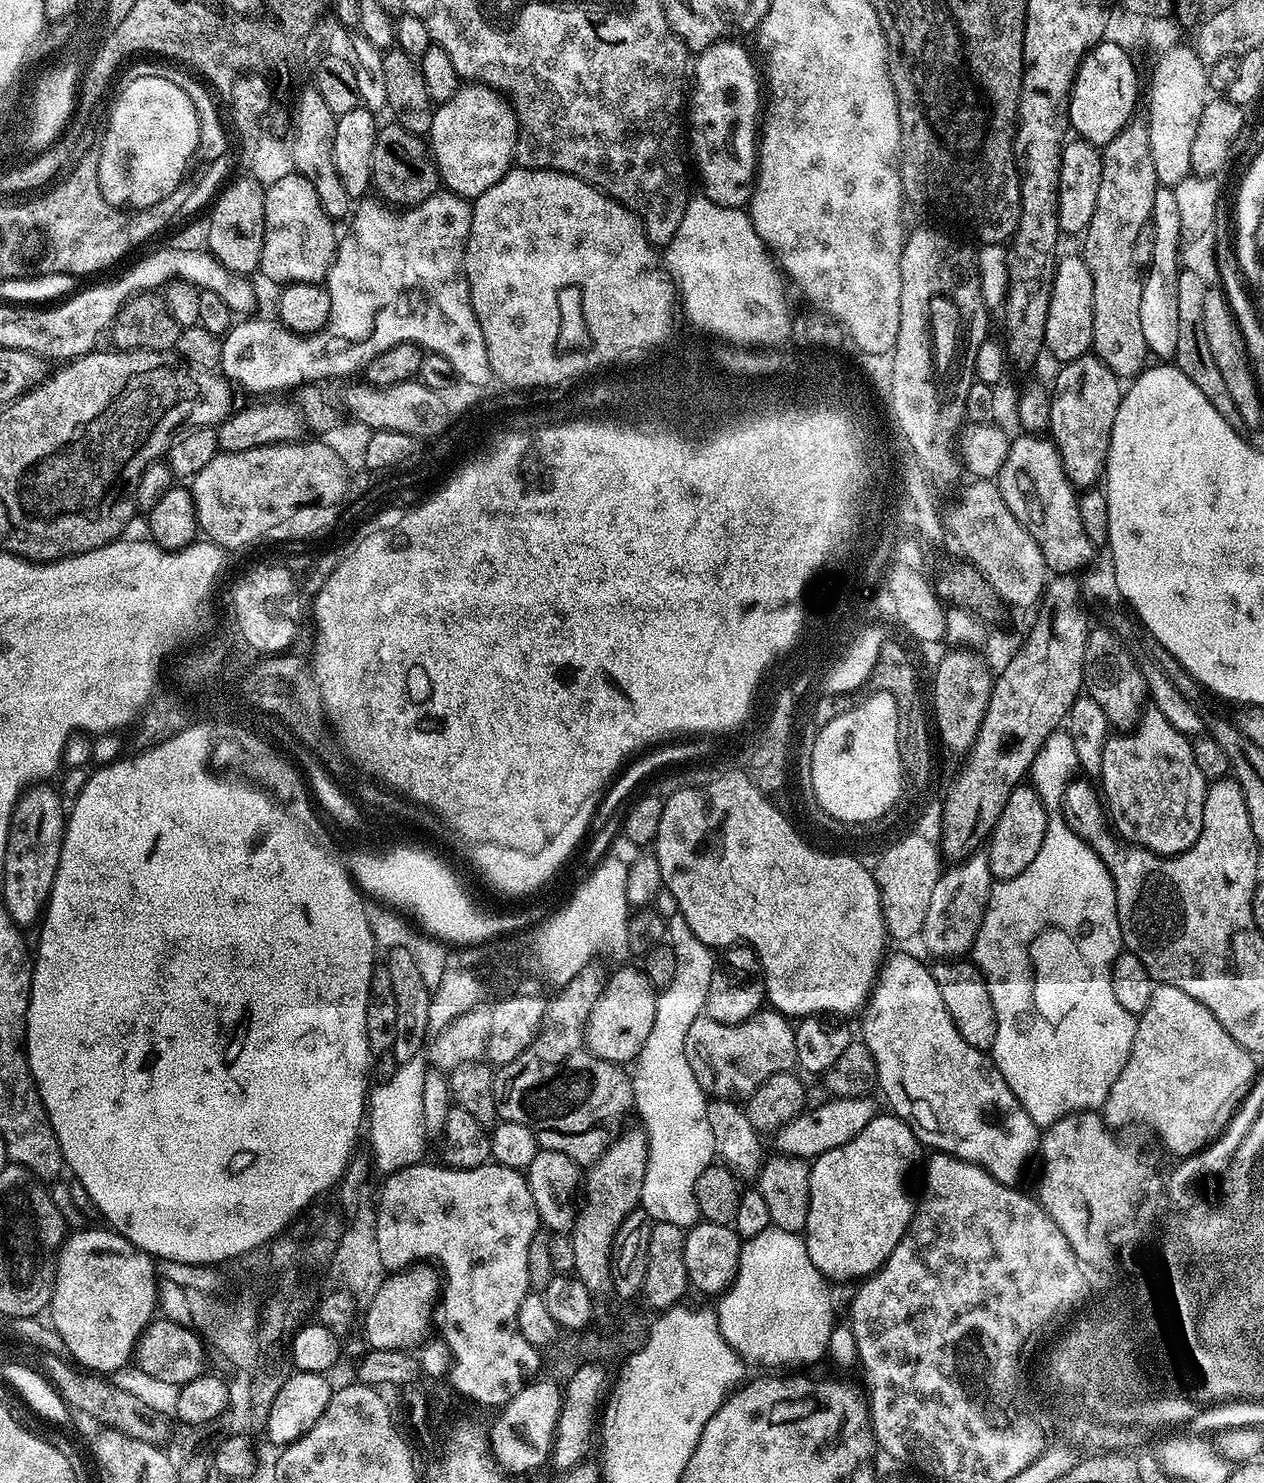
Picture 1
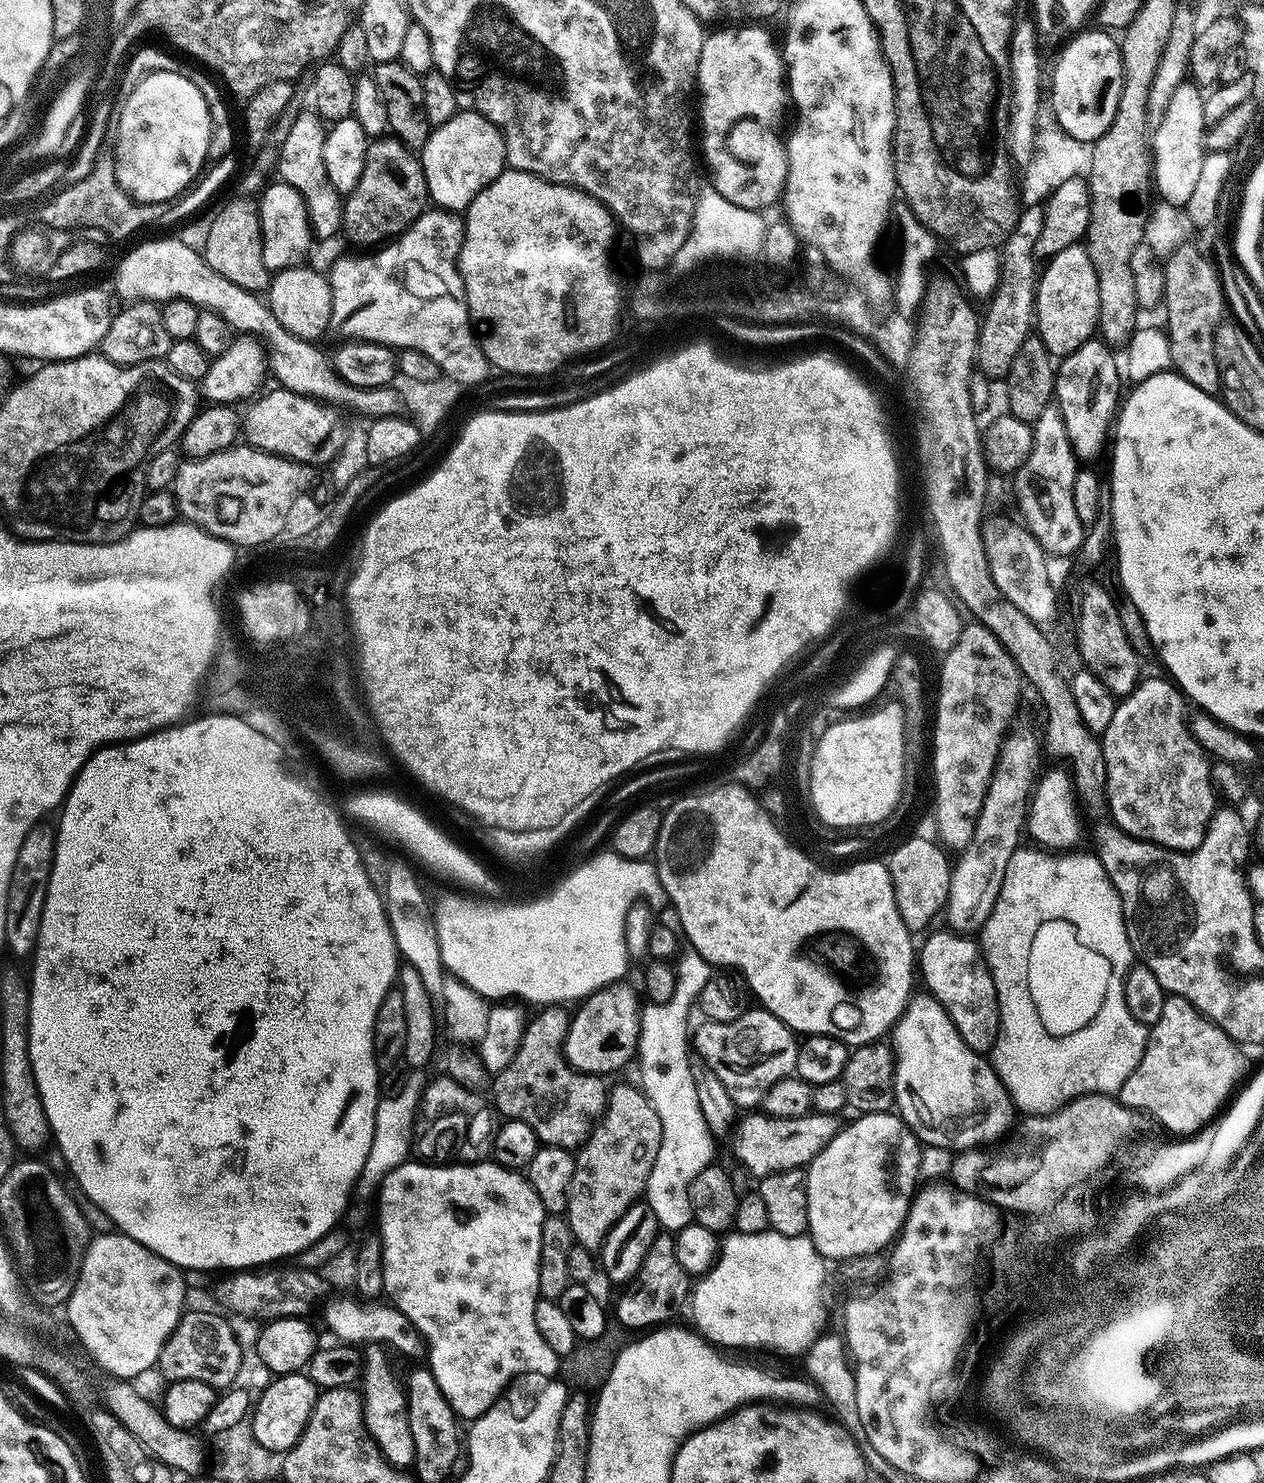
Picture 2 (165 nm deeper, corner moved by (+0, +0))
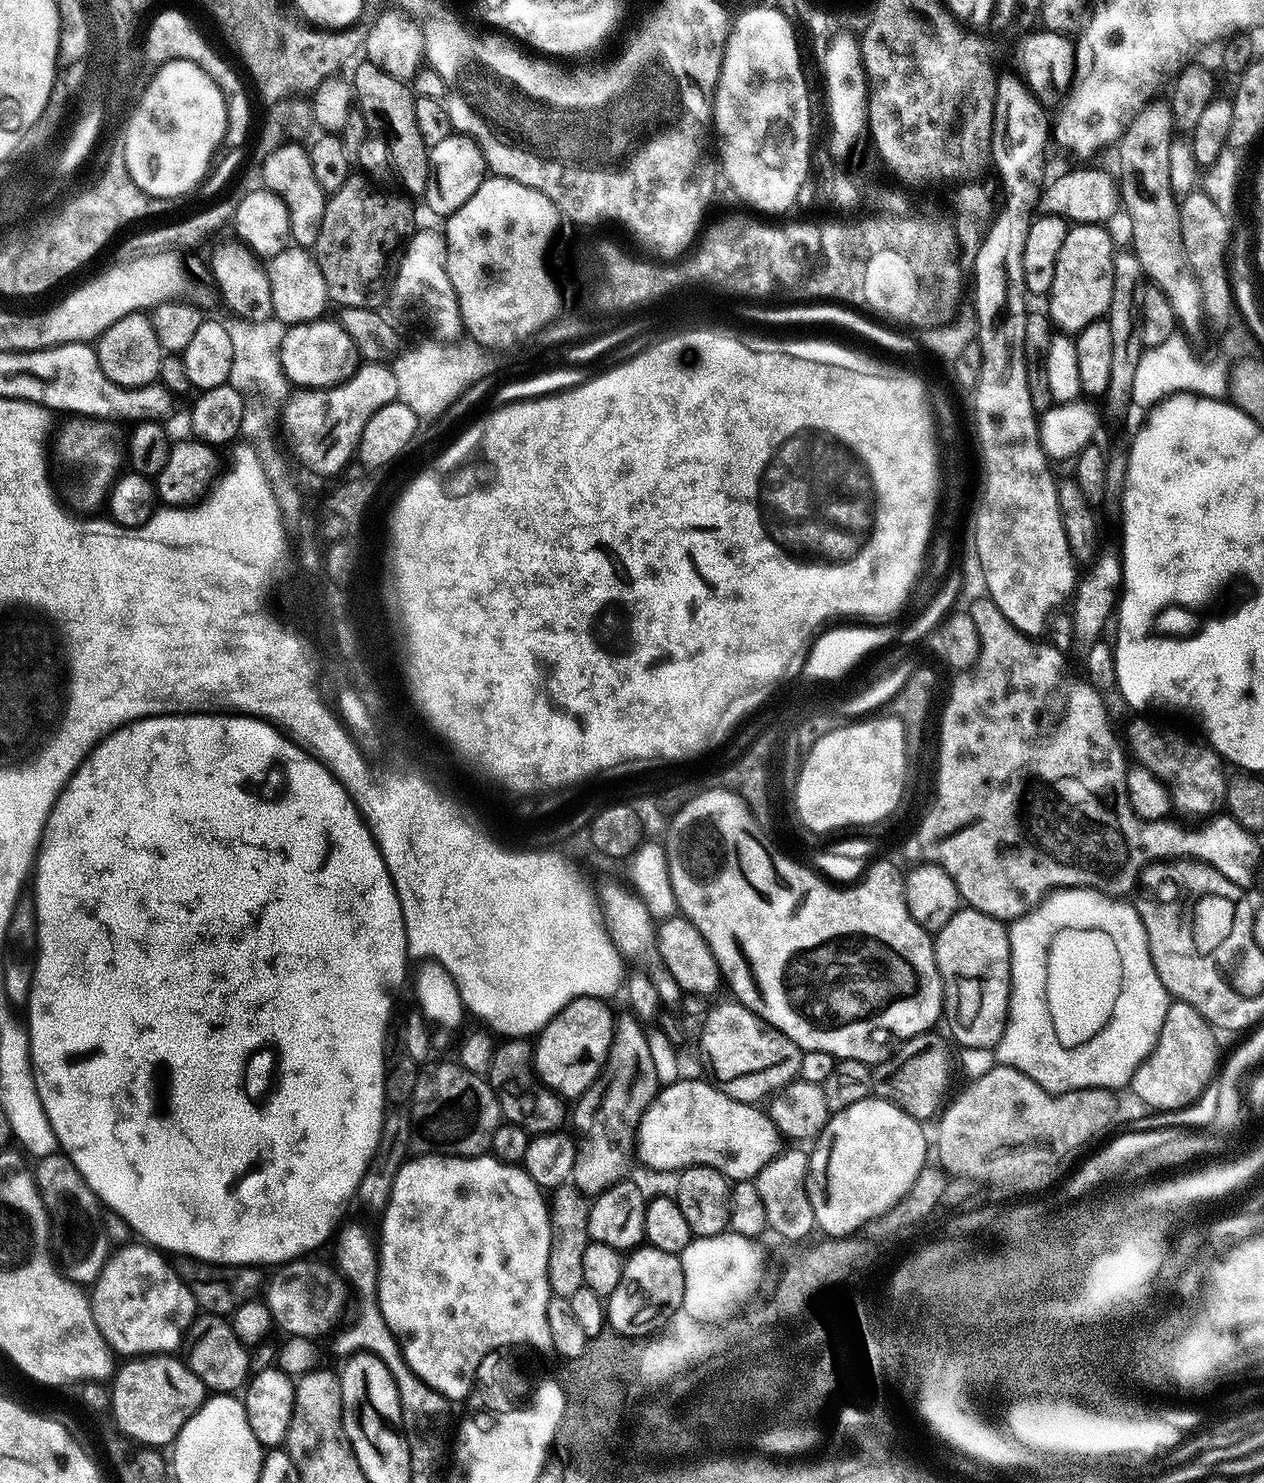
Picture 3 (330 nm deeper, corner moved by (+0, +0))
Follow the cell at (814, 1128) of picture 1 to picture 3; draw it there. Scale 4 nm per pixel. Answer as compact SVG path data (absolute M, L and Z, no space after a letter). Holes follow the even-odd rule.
M681 1078L663 1085L656 1093L636 1131L639 1163L641 1160L656 1172L671 1174L694 1166L710 1166L729 1181L752 1180L766 1162L782 1151L780 1131L763 1107L730 1098L715 1083L705 1080Z

